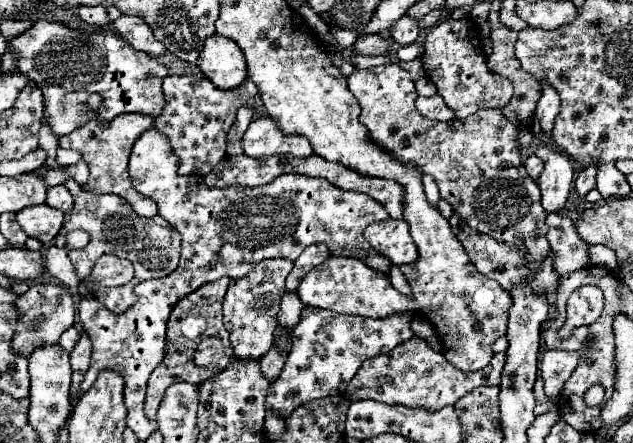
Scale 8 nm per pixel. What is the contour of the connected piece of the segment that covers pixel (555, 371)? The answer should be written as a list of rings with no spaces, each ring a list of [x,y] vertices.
[[[546,350],[540,362],[540,374],[544,378],[544,392],[550,400],[556,400],[562,386],[566,384],[566,380],[572,376],[576,364],[578,364],[578,356],[576,352],[554,352],[554,350]]]

